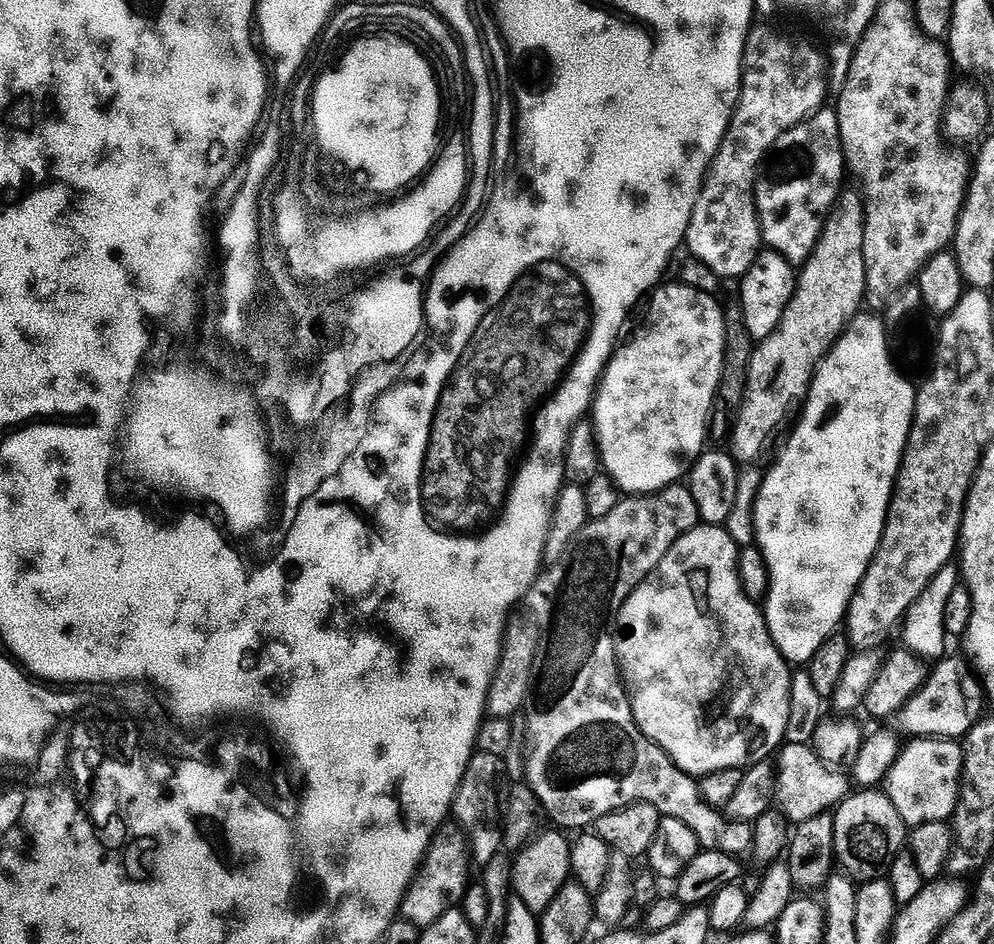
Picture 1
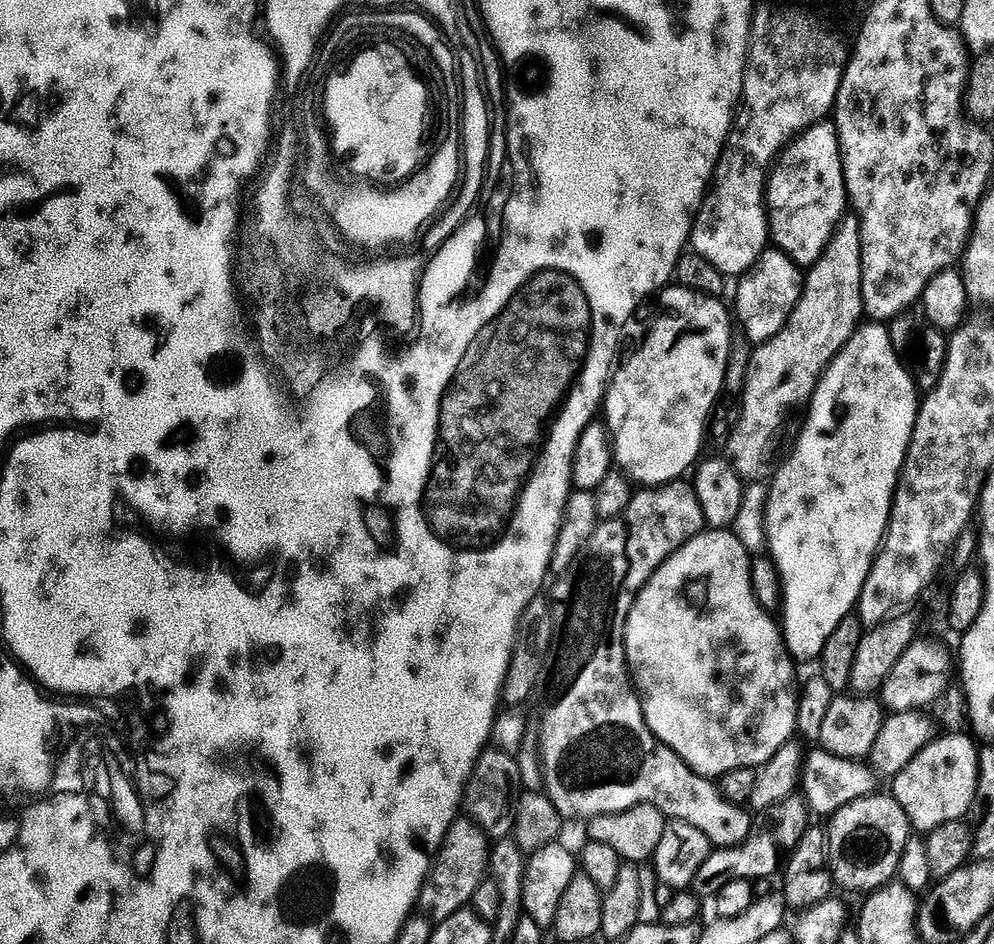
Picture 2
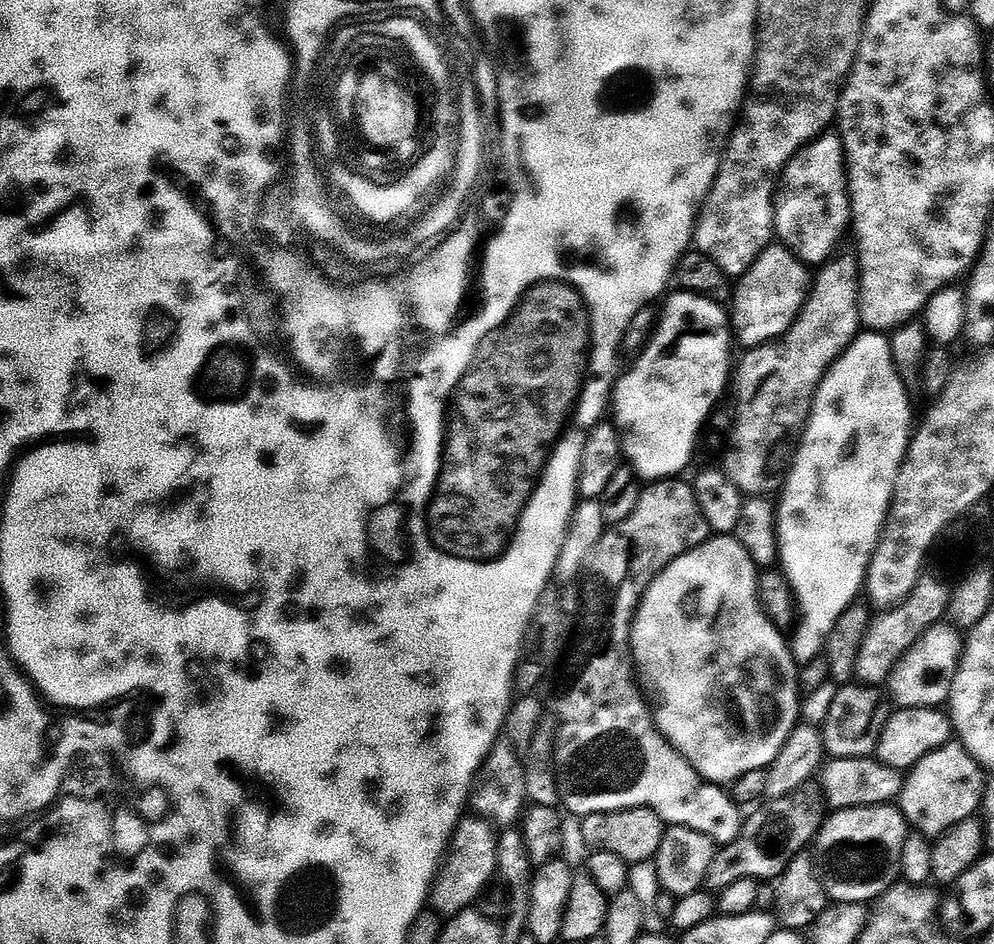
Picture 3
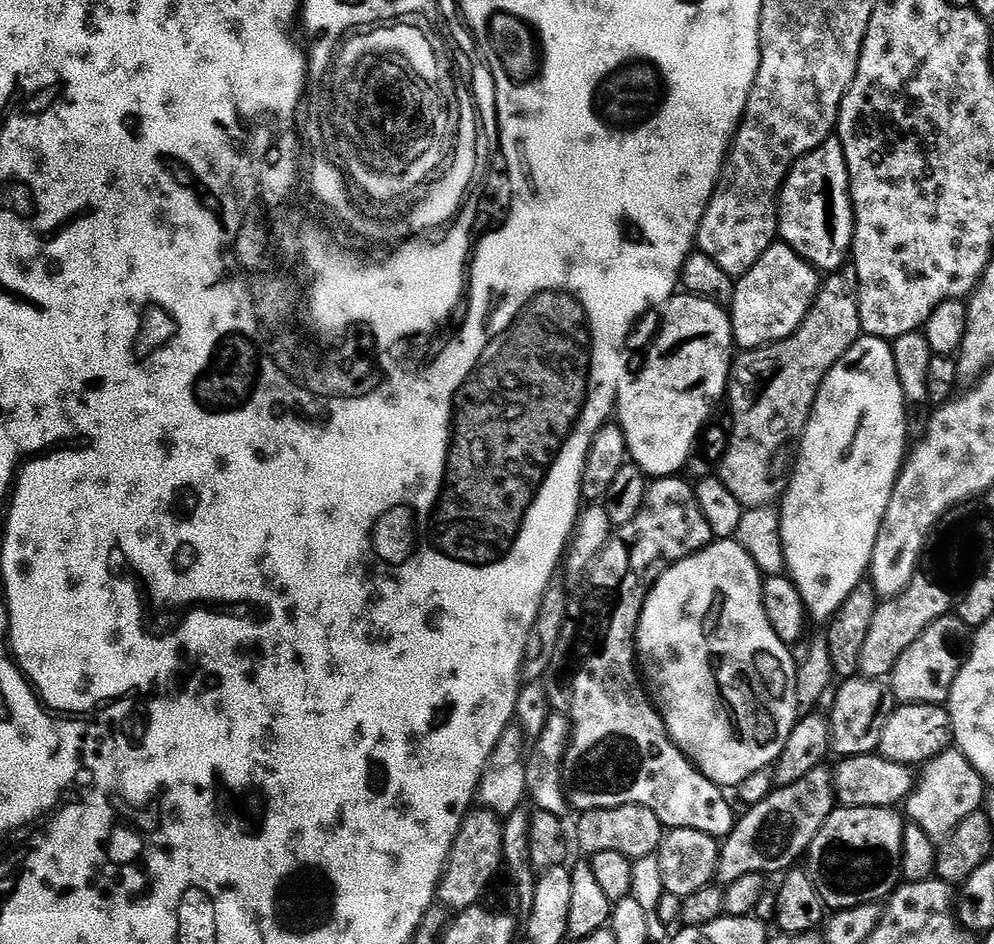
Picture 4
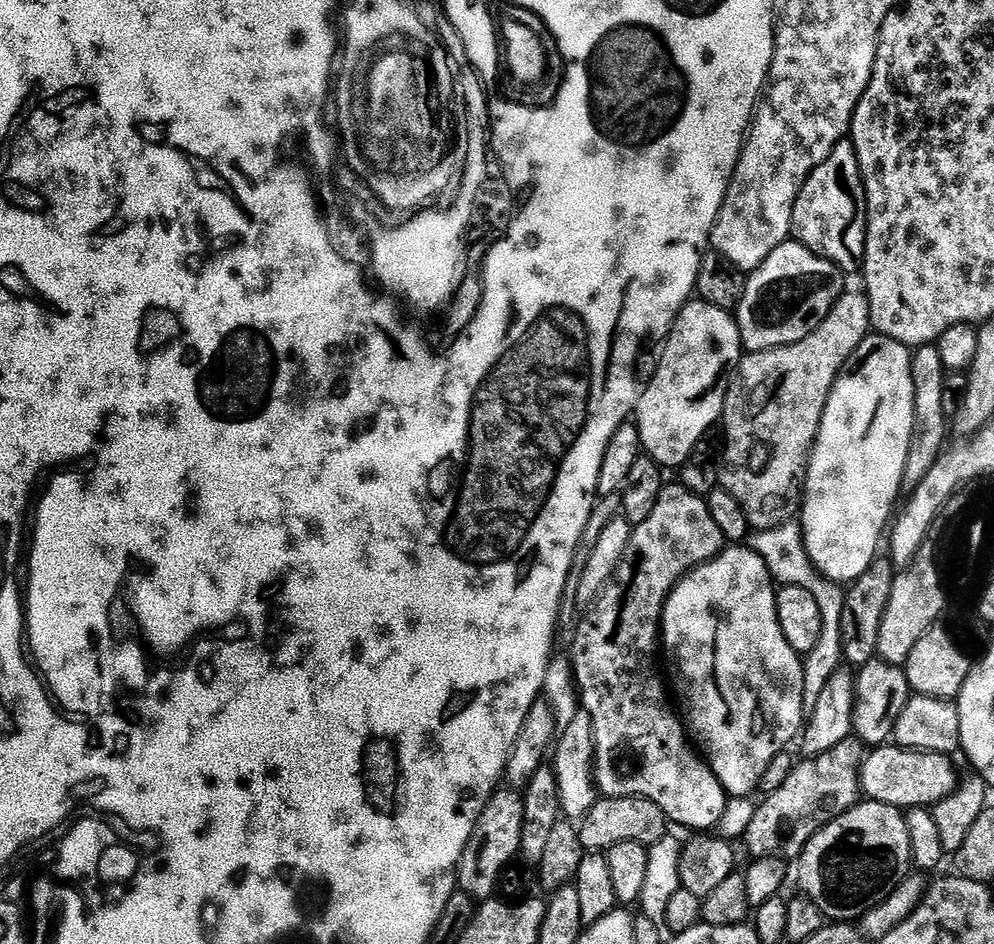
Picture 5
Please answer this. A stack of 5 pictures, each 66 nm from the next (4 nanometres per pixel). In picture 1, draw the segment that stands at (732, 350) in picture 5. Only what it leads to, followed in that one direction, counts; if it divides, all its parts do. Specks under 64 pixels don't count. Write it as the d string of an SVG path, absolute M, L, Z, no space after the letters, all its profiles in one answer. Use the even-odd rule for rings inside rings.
M679 282L668 283L661 283L651 293L652 313L644 329L629 344L621 343L615 349L594 397L600 462L624 494L655 494L683 481L706 451L708 419L712 407L718 404L724 370L725 309L716 296L707 296Z

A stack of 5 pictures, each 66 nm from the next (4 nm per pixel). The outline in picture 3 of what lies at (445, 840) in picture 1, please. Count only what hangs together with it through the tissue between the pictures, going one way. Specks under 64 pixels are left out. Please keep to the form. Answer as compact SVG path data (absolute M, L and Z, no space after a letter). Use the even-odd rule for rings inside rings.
M468 814L461 819L452 842L436 874L430 893L430 904L441 917L451 918L459 912L471 909L484 895L485 888L493 883L496 870L496 841L490 838L493 825L481 820L475 814Z

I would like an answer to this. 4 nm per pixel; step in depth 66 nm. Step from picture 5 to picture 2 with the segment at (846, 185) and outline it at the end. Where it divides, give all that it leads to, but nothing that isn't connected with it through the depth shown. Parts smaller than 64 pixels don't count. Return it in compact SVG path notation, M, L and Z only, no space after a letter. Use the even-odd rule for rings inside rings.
M793 140L767 173L766 207L771 243L802 270L818 262L849 204L840 144L799 144Z

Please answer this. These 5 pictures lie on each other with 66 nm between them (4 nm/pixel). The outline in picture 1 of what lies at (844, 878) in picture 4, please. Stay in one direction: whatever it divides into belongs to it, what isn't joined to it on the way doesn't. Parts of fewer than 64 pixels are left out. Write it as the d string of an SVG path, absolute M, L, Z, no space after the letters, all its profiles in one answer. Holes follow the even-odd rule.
M853 791L840 801L834 815L836 851L844 851L843 863L857 881L877 879L905 847L906 825L894 802L890 802L887 791ZM882 870L883 872L880 872Z

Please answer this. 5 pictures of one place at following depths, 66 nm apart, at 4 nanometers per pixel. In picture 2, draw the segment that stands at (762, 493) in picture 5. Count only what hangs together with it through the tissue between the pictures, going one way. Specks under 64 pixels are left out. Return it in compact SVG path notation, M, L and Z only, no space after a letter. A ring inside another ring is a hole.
M848 214L840 221L818 262L807 269L804 293L798 298L786 327L752 353L742 393L744 409L728 440L726 453L727 459L741 477L752 478L757 475L755 472L764 464L768 443L775 438L784 419L795 408L803 404L805 407L811 401L820 379L824 377L824 371L855 334L865 315L863 266L860 218L856 214Z

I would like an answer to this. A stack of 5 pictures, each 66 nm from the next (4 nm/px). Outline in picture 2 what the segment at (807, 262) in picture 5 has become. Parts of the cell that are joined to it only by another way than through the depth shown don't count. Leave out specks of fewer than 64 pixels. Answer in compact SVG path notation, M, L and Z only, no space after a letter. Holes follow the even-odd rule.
M779 250L764 251L756 265L739 277L734 314L740 318L739 327L753 345L764 344L786 327L798 298L804 293L804 278L802 269Z

